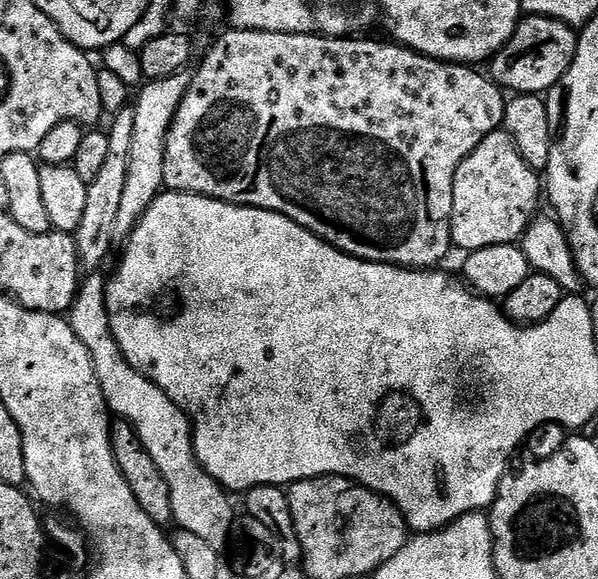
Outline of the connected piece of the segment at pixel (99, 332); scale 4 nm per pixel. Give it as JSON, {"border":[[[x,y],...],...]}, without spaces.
{"border":[[[103,271],[89,272],[83,277],[80,290],[76,293],[76,301],[66,313],[66,319],[74,334],[78,334],[78,342],[86,346],[90,358],[94,362],[94,370],[98,382],[104,391],[104,401],[107,402],[109,409],[119,419],[127,420],[132,429],[138,434],[142,446],[154,458],[158,470],[162,470],[162,478],[166,478],[168,493],[172,496],[172,515],[175,523],[179,527],[190,530],[190,534],[198,534],[198,538],[210,542],[214,550],[218,553],[225,551],[224,547],[228,544],[228,535],[233,535],[234,520],[232,524],[232,504],[229,493],[221,488],[220,483],[210,474],[206,474],[204,467],[198,462],[196,457],[196,447],[192,444],[192,425],[188,416],[179,406],[168,397],[154,382],[150,382],[138,370],[134,370],[126,362],[114,334],[110,330],[110,318],[106,310],[106,276]]]}

